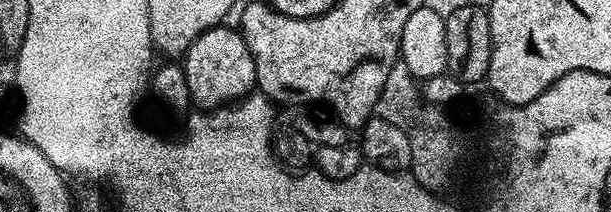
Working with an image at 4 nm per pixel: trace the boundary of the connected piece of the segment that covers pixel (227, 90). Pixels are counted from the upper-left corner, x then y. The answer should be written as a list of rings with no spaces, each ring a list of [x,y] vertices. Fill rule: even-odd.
[[[223,23],[204,31],[184,54],[188,91],[195,106],[217,107],[223,103],[233,103],[255,88],[258,76],[252,51],[241,32],[237,28],[229,29],[228,26]]]

